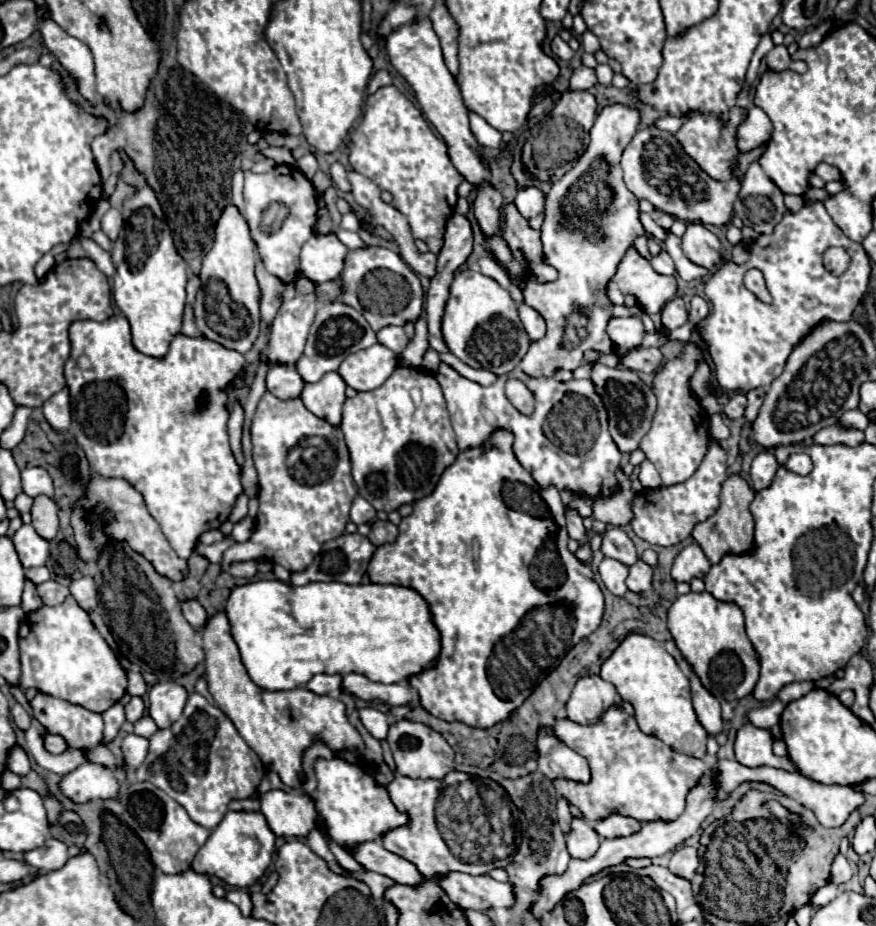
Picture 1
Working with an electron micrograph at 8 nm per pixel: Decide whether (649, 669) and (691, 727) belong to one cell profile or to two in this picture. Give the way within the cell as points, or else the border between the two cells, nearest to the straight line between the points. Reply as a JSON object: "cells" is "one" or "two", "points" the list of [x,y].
{"cells":"one","points":[[661,701]]}

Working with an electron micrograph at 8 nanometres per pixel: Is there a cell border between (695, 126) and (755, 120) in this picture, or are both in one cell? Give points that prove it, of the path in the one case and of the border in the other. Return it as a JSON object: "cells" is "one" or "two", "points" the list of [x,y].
{"cells":"two","points":[[747,110],[746,118],[738,125],[736,131],[738,151],[740,153],[749,153],[753,152],[754,149],[765,146]]}

